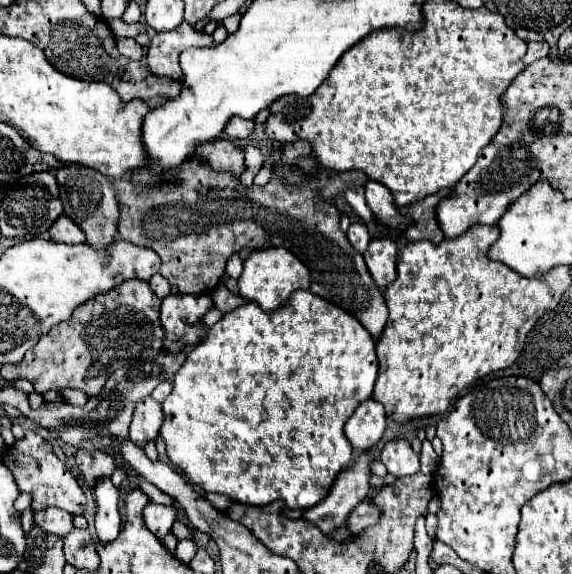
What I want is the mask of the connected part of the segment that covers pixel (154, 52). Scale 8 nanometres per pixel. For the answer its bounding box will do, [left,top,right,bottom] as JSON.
[147,22,213,82]

